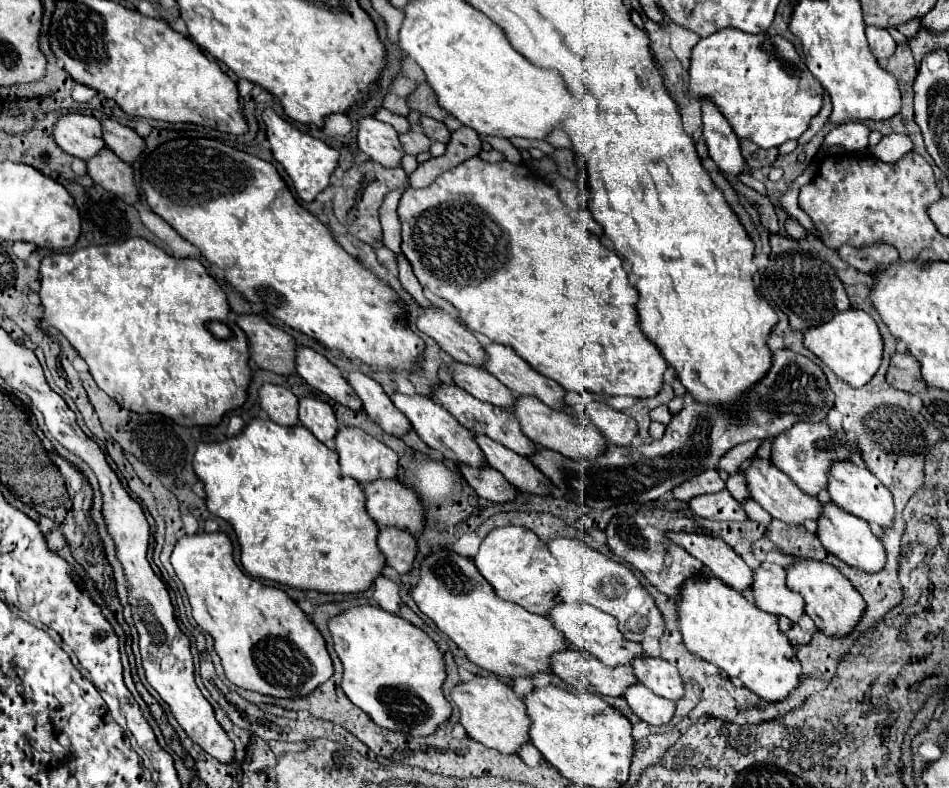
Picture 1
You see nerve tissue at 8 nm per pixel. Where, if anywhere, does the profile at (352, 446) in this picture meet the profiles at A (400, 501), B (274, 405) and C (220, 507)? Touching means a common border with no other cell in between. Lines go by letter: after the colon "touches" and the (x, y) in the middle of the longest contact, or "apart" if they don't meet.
A: touches (377, 478)
B: apart
C: touches (340, 469)

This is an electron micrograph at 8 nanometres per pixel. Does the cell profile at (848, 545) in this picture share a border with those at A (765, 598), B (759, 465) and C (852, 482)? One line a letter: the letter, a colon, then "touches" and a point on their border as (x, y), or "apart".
A: apart
B: touches (820, 512)
C: touches (849, 512)

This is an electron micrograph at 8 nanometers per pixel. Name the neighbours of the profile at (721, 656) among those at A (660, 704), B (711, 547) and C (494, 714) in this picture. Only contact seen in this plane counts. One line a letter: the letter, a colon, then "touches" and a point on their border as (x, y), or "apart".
A: apart
B: touches (725, 583)
C: apart

